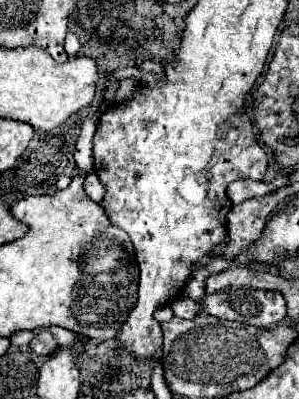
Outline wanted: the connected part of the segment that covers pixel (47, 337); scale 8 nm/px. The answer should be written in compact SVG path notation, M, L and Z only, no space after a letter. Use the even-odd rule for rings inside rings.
M41 329L29 343L31 351L37 353L37 355L43 355L43 357L49 357L59 345L57 345L57 339L47 331L47 329Z

